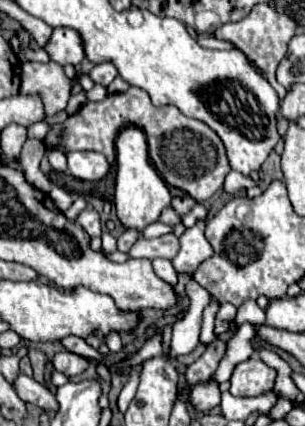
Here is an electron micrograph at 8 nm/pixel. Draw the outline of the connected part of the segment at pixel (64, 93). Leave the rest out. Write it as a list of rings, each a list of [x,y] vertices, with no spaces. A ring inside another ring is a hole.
[[[25,62],[21,66],[21,94],[39,94],[45,104],[47,116],[65,110],[71,96],[71,80],[55,62]]]

